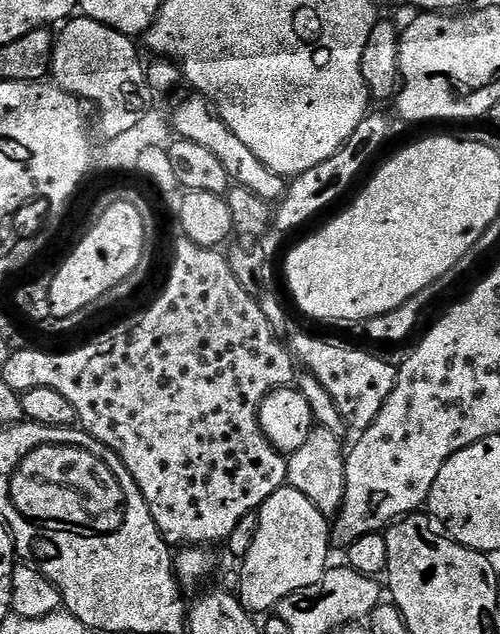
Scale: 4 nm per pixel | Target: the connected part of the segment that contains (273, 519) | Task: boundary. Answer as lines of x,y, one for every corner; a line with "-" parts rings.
288,487
275,491
257,513
255,543
240,562
241,605
250,614
268,614
287,595
319,583
324,575
331,550
331,525
319,507
299,491

